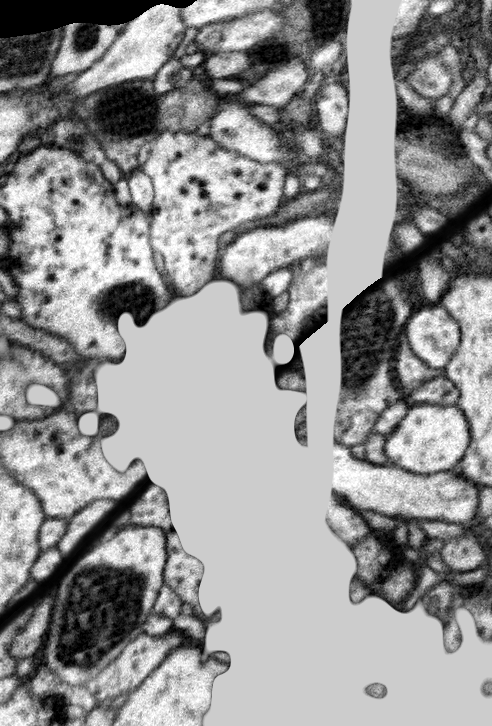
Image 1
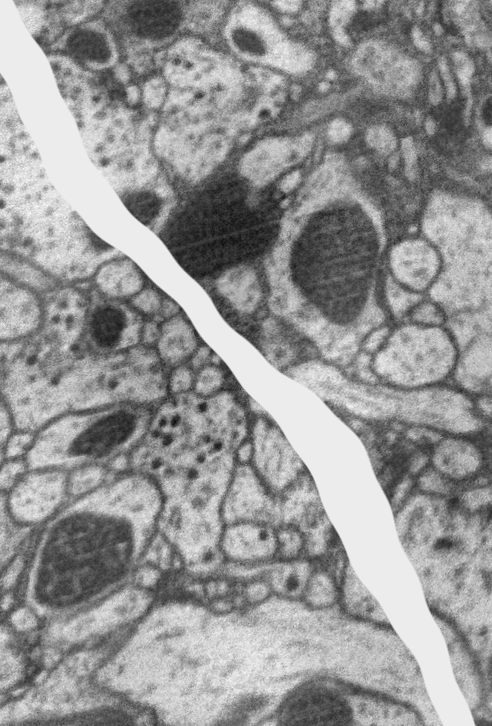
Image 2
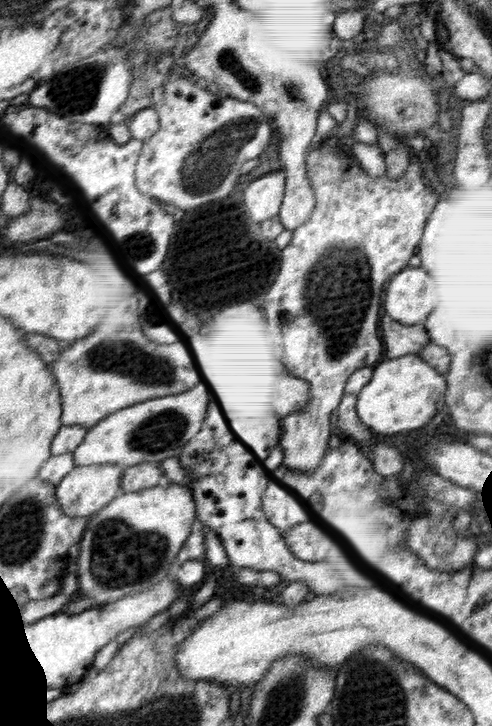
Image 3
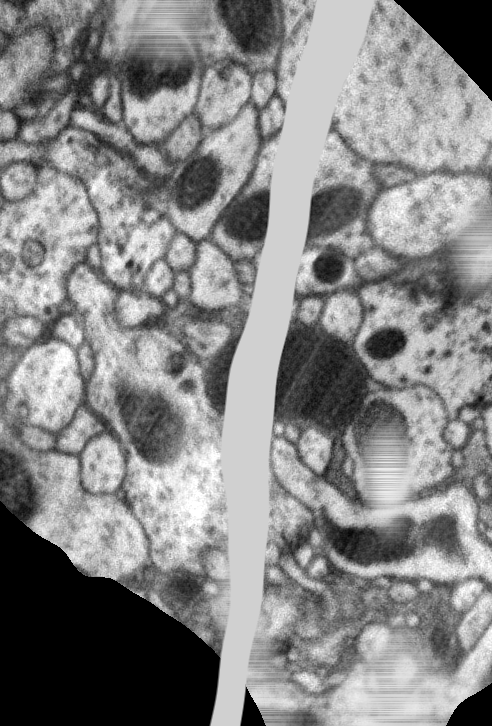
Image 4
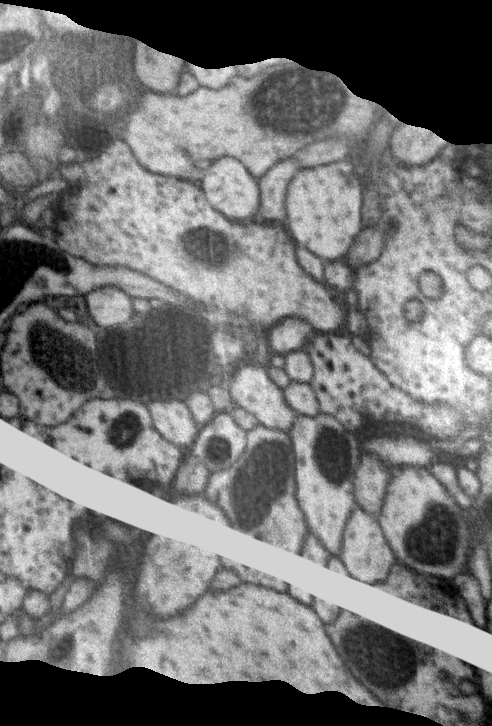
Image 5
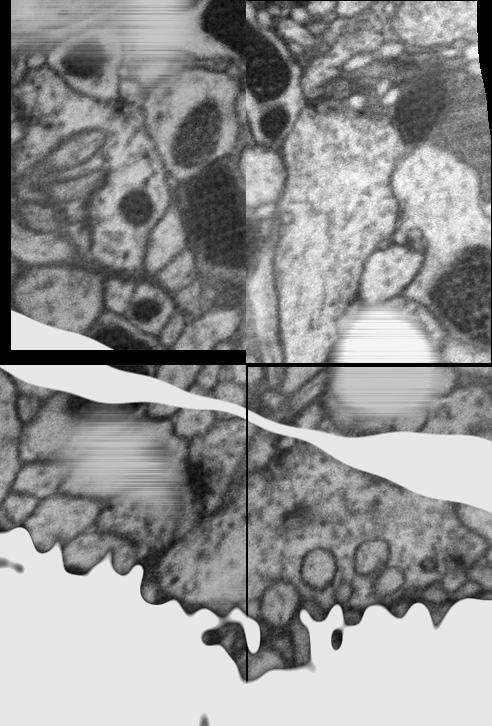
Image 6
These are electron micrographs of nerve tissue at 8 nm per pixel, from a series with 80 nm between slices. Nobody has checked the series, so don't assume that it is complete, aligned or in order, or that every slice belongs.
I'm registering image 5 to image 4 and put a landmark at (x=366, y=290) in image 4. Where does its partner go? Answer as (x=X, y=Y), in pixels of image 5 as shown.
(x=175, y=457)

